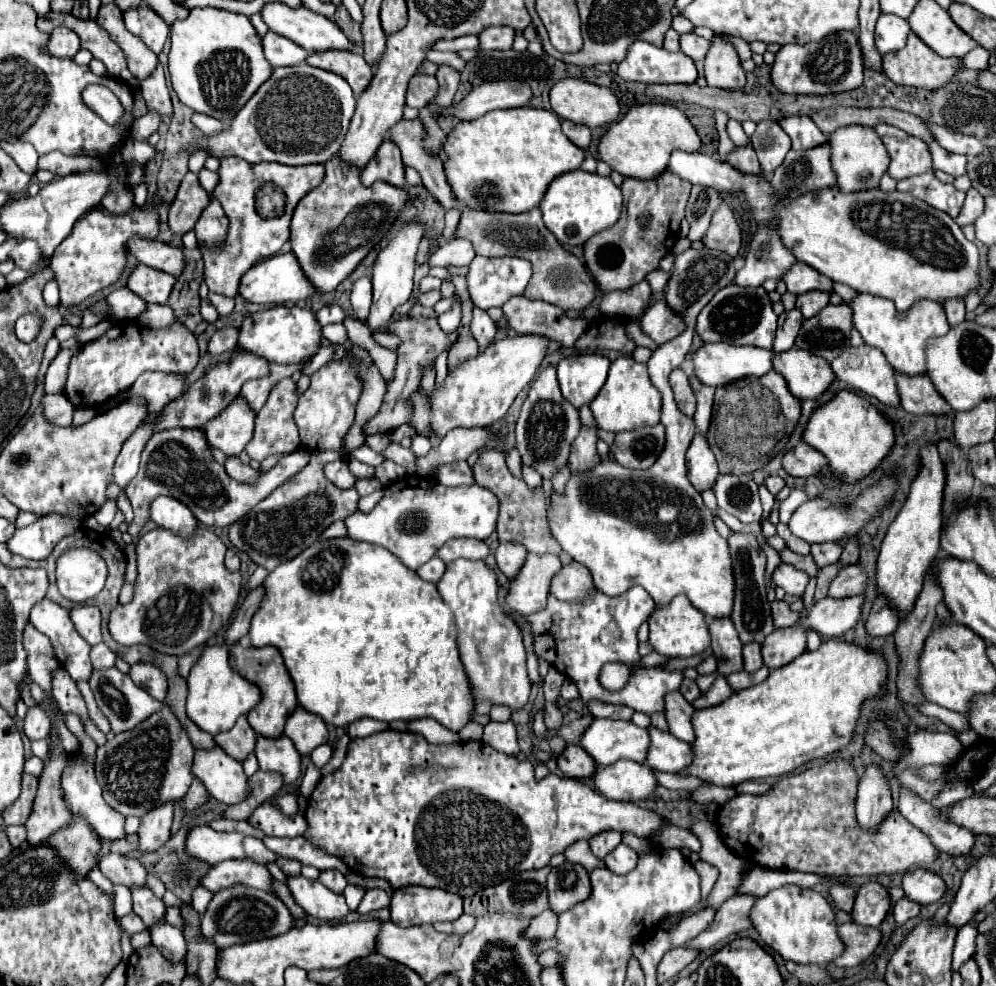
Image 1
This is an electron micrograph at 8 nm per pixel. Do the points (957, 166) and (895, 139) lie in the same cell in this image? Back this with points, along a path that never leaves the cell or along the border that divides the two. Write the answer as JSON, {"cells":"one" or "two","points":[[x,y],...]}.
{"cells":"two","points":[[929,145],[931,159],[933,160],[933,171]]}

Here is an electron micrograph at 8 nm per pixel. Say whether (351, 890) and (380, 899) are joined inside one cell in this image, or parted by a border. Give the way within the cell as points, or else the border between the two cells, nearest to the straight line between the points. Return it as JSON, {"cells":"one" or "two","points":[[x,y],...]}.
{"cells":"two","points":[[356,911],[367,889]]}

